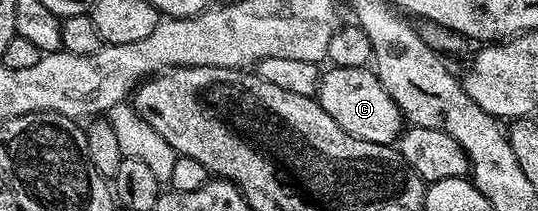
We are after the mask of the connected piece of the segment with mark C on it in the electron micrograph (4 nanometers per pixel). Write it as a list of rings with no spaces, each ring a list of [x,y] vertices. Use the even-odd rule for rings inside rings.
[[[330,67],[327,70],[327,73],[325,70],[321,74],[320,88],[316,94],[324,111],[328,111],[328,115],[332,115],[332,119],[336,119],[336,123],[348,131],[348,135],[356,135],[356,139],[364,139],[368,143],[393,146],[404,128],[404,118],[388,91],[384,91],[377,72],[370,67]]]

